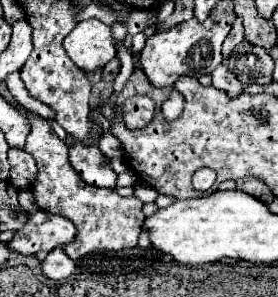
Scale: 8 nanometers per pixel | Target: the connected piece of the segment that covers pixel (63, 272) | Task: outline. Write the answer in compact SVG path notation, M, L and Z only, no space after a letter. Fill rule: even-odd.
M62 247L52 249L48 253L48 257L42 261L42 275L52 281L60 281L60 279L70 277L74 273L74 269L76 269L74 261L62 251Z

